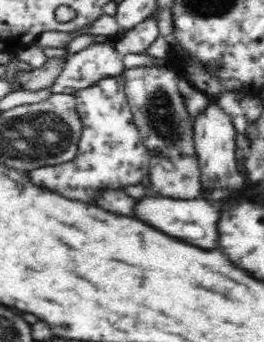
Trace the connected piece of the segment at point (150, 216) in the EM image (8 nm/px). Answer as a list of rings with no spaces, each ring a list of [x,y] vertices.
[[[146,196],[140,199],[134,199],[135,204],[133,215],[140,221],[150,223],[152,227],[178,237],[186,243],[198,245],[202,249],[216,249],[218,247],[218,229],[217,223],[219,213],[214,204],[206,200],[204,197],[196,197],[191,200],[172,199],[164,196]]]

